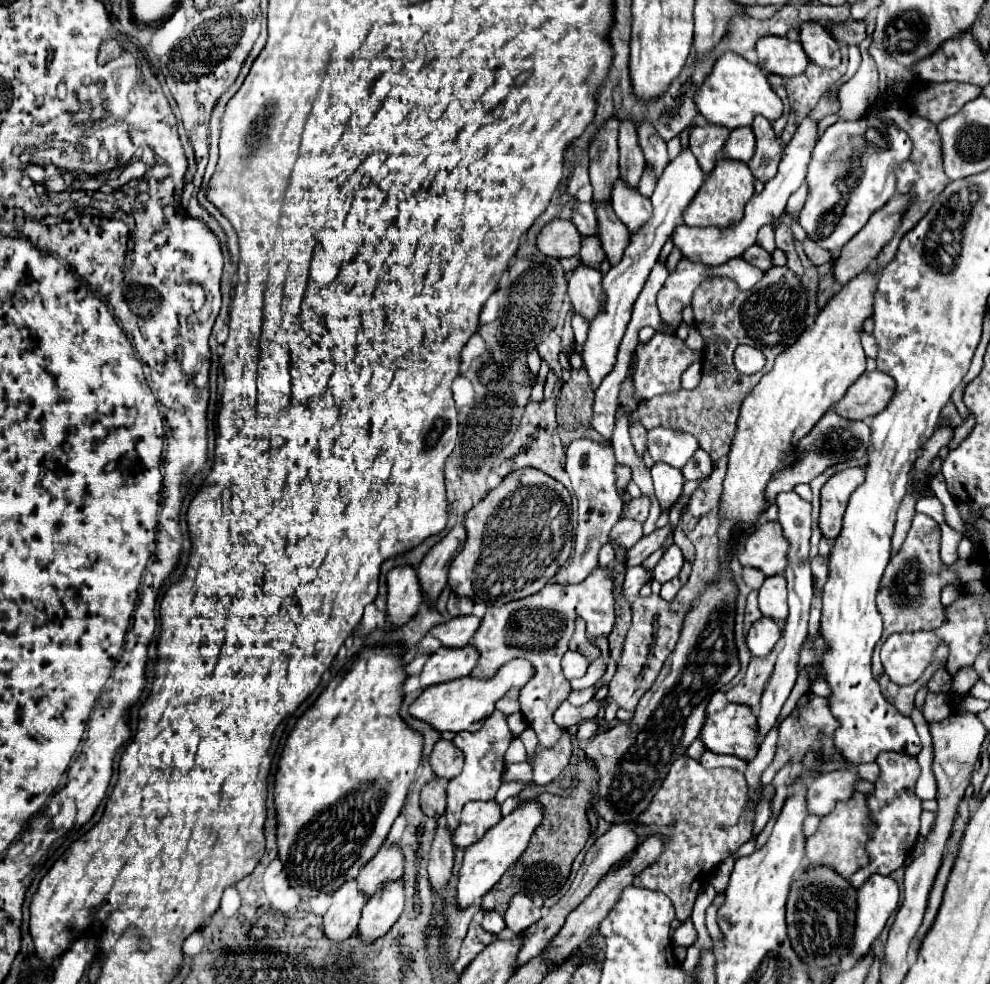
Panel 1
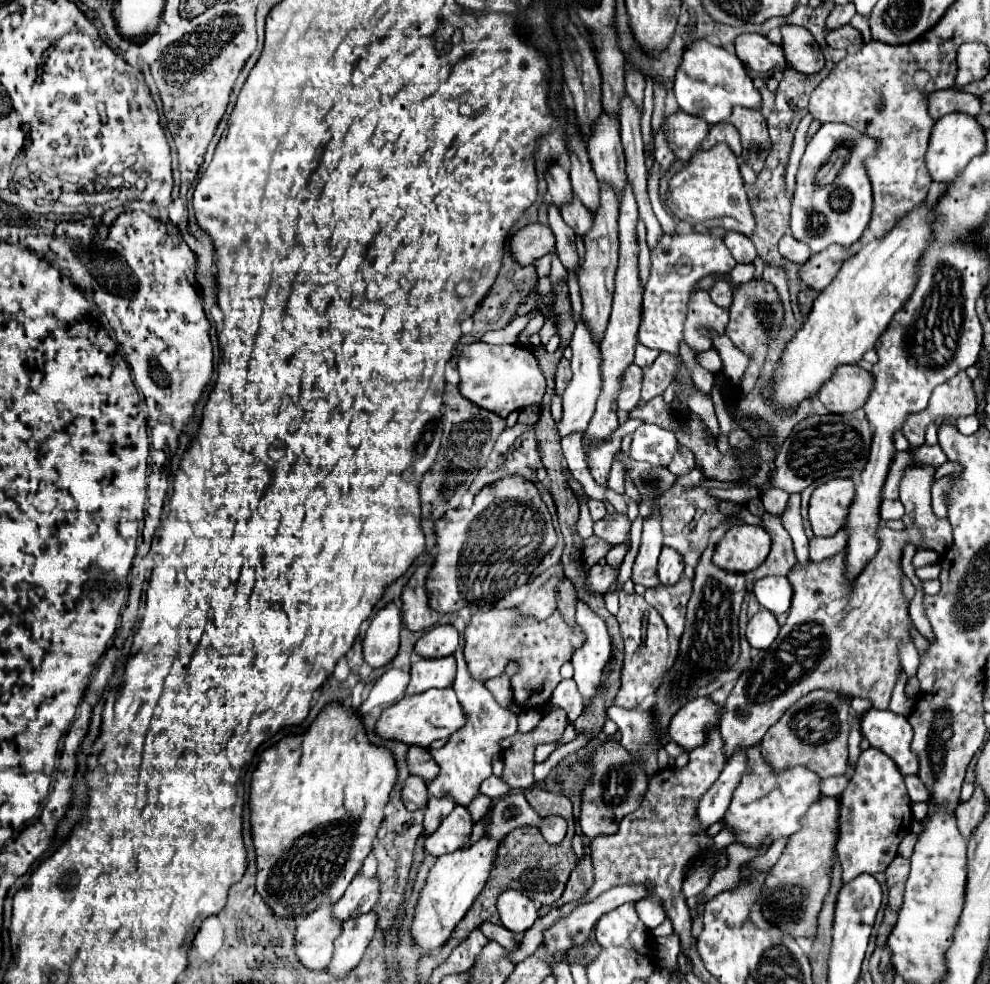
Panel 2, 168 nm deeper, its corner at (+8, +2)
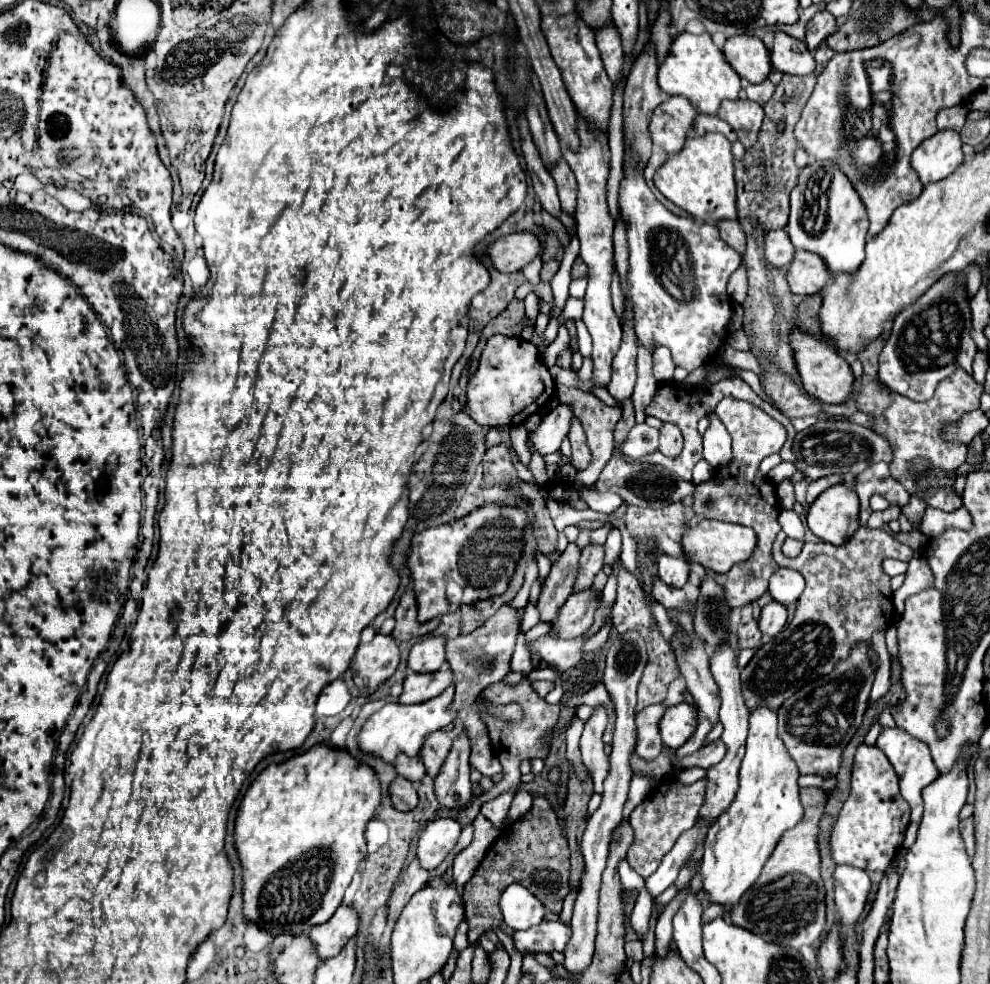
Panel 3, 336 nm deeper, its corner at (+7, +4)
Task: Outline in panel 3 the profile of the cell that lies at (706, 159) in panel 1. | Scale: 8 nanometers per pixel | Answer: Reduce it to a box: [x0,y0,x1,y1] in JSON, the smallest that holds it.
[648,95,696,155]

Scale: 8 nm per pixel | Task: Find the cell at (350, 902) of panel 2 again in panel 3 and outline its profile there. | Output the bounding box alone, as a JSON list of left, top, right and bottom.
[310,905,358,961]

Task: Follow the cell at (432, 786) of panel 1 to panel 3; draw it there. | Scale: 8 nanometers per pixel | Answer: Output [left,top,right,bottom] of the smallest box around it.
[390,777,418,811]

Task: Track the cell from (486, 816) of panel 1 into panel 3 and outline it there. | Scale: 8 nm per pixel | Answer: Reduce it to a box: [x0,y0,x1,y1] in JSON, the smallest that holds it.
[416,817,460,871]

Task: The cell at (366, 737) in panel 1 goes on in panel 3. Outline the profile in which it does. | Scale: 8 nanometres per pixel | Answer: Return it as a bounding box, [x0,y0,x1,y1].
[234,743,380,937]

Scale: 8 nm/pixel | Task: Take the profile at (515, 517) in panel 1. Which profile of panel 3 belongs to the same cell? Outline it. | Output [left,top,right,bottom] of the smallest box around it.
[408,503,526,623]

